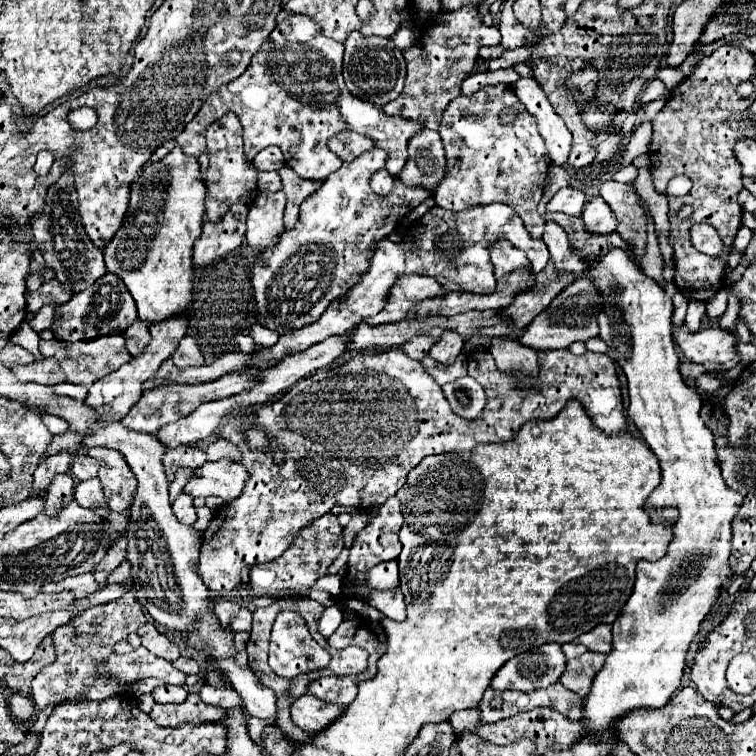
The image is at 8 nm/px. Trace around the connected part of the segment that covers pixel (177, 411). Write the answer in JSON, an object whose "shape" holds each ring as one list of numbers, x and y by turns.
{"shape":[[249,371,245,375,225,375,225,377,221,377,221,379,213,381,213,383,203,383,203,385,181,385,181,387,177,387,177,385,173,385,173,387,161,385,161,387,153,387,153,389,143,389,139,401,123,417,123,423,129,429,135,429,135,431,157,433,159,427,163,427,167,423,173,423,173,421,179,421,181,417,187,417,201,403,225,399,225,397,231,397,231,395,241,393,245,387,251,387,253,385,253,375,255,375,255,371]]}

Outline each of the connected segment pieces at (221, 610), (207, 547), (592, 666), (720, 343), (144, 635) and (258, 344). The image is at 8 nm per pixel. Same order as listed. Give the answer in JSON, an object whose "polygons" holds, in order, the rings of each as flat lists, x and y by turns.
{"polygons":[[[221,597,215,599,215,615,219,617,221,623,229,625,229,619,231,619,237,611,239,611,239,603,235,603,235,601,225,601,225,599,221,599]],[[391,349,377,355,355,355,349,363,341,367,317,371,315,375,295,383,289,393,277,399,277,403,265,403,259,415,253,415,253,419,257,419,257,423,261,423,265,431,275,435,275,439,285,447,283,465,273,463,273,459,269,459,265,453,249,451,245,435,239,429,241,415,229,417,227,425,221,427,221,437,241,447,241,465,251,473,251,477,241,497,229,505,219,507,217,517,209,523,207,531,203,533,199,563,199,575,203,583,217,593,233,591,239,585,239,573,243,567,273,561,275,557,283,555,283,551,293,543,301,527,323,517,335,505,361,509,383,505,387,497,395,495,405,485,409,471,417,467,423,457,451,451,469,451,481,443,511,441,523,423,533,419,553,419,569,399,581,401,593,423,607,435,627,431,619,379,611,357,591,351,587,351,585,355,573,355,569,349,565,349,541,351,539,363,551,365,549,387,541,391,517,391,517,401,513,399,515,405,511,405,511,401,509,405,487,405,485,419,477,423,465,423,465,419,457,419,457,415,453,415,449,403,443,397,441,387,425,371,421,361,407,357,401,349]],[[587,651,581,657,569,659,567,661,567,669,563,671,559,683,565,689,577,693,581,699,585,699,589,695,589,691,591,691,593,677,601,671,605,659,607,659,607,655,593,653,593,651]],[[681,327,673,331,673,337,689,361,701,363,711,371,729,371,741,361,735,349,737,337,721,327,709,327,693,335,687,327]],[[145,623,139,631,139,637,143,639,143,645,157,657,165,661,175,661,179,657,179,647,175,641,171,641,167,635,159,633,153,623]],[[259,323,251,327,249,335,251,335,253,341,255,341,255,351,261,351,261,349,265,349,265,347,273,347,273,345,277,343,277,339,279,339,279,335,277,335,275,331,269,331,269,329,261,327]]]}

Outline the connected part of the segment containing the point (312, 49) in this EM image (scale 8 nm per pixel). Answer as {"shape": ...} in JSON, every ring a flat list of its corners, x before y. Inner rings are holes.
{"shape":[[289,15,283,19,269,35,269,41,261,45,261,51,253,55,245,73,209,95,199,115,193,117,185,131,177,137,177,145,181,145,187,155,199,157,205,151,205,129,209,123,233,111,245,131,243,141,247,163,251,163,263,147,277,145,285,155,285,163,295,173,323,181,343,164,333,151,329,151,327,141,341,129,349,129,367,135,379,149,389,151,387,171,399,173,409,159,407,143,415,131,423,129,423,125,401,117,389,117,377,105,351,95,341,75,343,43,337,43,321,33,303,43,303,27,319,25,309,19,309,15]]}

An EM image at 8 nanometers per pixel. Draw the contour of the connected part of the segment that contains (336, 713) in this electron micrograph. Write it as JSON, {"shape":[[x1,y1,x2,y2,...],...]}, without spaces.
{"shape":[[313,695,299,697,291,707,293,723,311,735,317,735,319,731,327,729,343,713,345,713,345,707,319,701]]}

